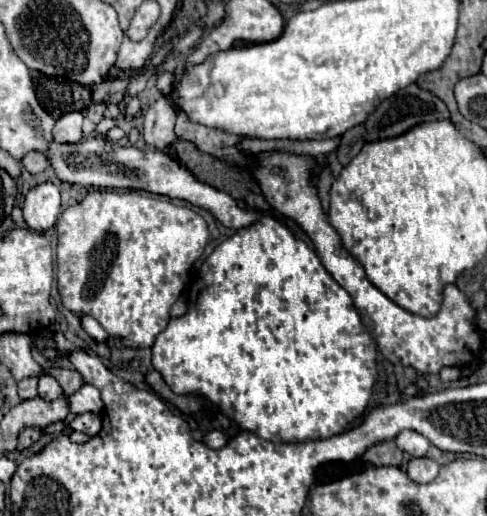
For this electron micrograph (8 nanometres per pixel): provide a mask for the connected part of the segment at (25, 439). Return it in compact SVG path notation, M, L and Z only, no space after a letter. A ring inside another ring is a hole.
M24 428L18 436L18 450L30 448L34 442L38 442L42 436L42 428Z

